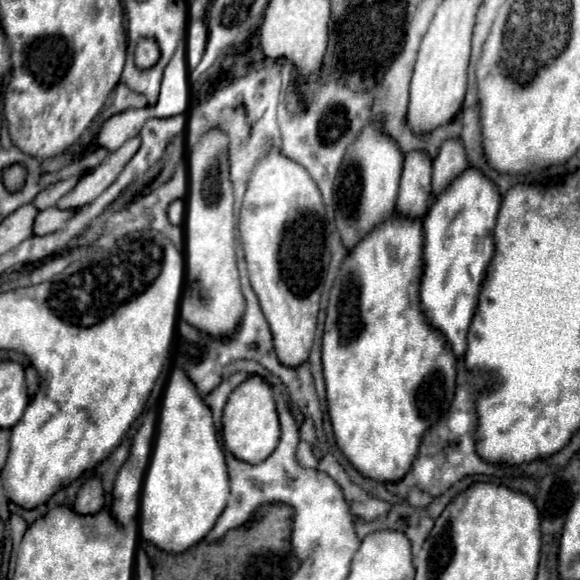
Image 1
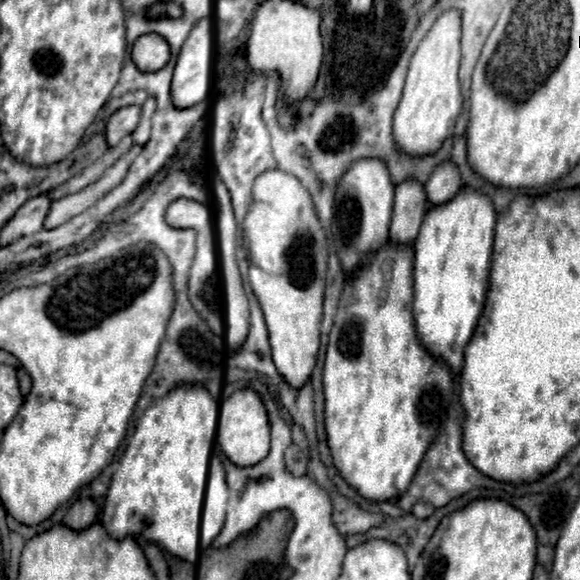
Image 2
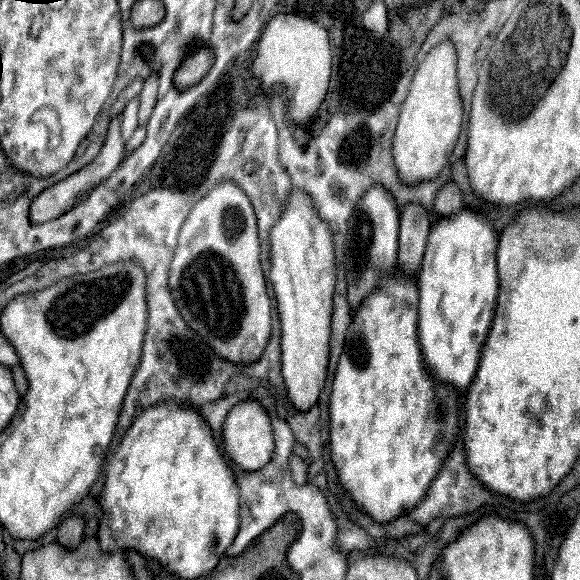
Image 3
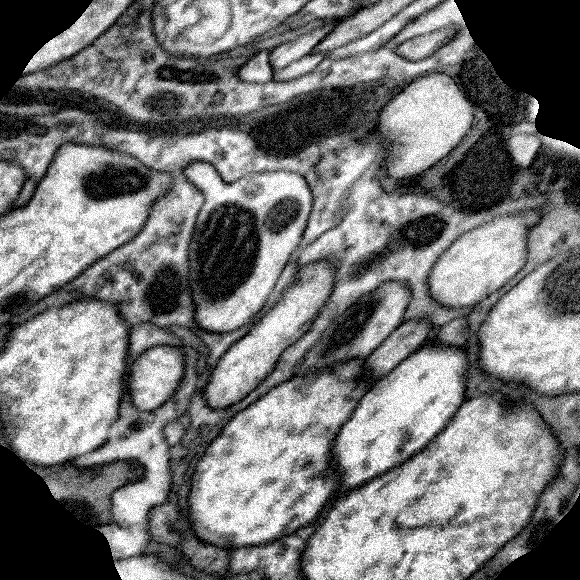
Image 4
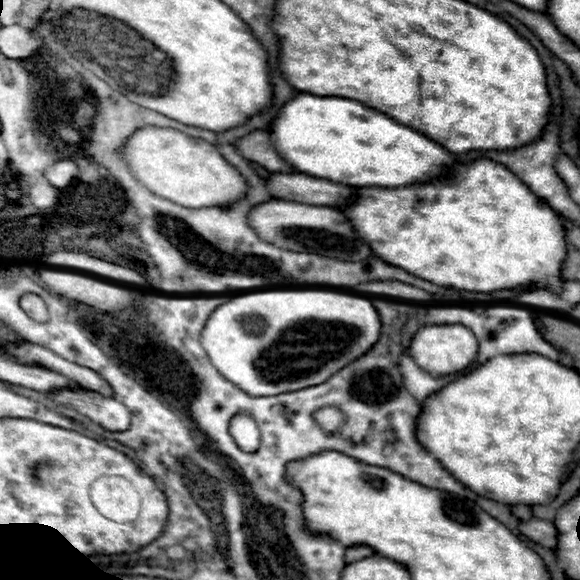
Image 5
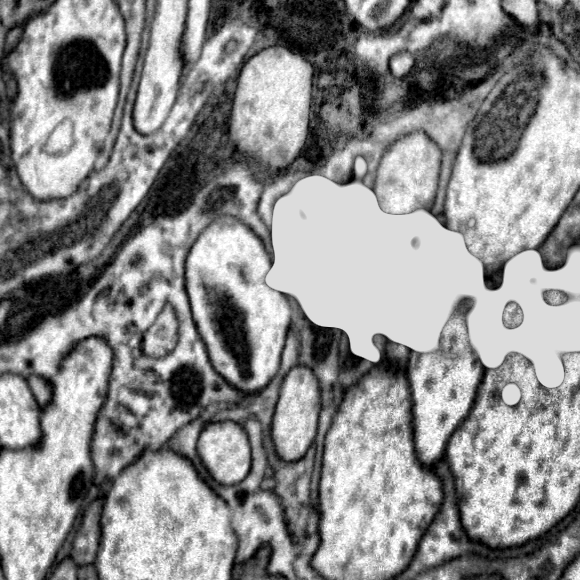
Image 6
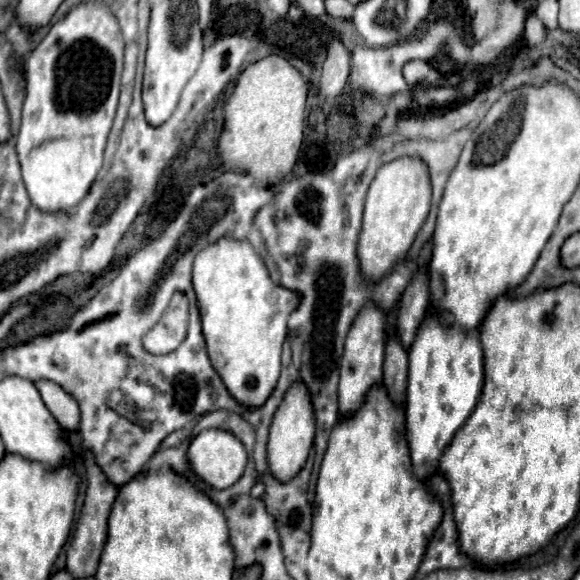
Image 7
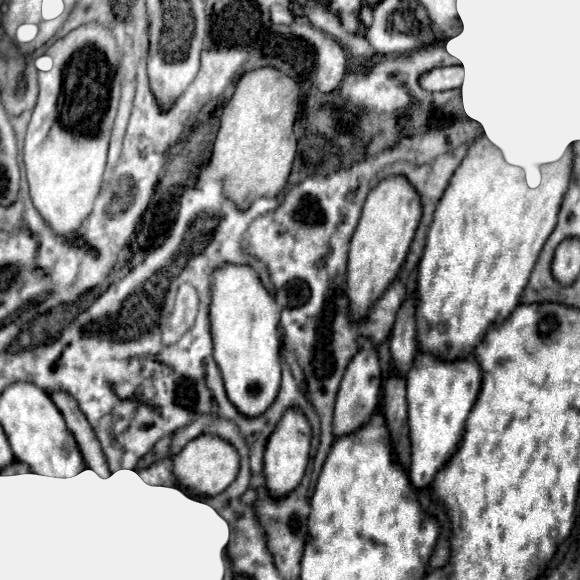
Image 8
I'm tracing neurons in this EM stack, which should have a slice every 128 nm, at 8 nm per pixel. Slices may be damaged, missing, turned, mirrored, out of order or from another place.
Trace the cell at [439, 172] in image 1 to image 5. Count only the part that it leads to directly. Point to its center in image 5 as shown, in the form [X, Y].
[256, 146]

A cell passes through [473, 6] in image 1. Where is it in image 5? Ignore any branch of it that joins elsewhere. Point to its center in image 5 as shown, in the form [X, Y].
[187, 170]

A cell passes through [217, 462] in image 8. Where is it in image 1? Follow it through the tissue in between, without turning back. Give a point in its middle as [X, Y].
[251, 428]

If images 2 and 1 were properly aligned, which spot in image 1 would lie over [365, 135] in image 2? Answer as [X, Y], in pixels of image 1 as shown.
[368, 136]

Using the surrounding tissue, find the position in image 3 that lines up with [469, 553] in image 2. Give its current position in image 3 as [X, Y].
[475, 553]

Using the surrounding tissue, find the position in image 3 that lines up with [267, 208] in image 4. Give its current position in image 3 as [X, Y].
[220, 241]

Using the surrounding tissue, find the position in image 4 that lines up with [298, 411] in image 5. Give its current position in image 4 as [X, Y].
[178, 225]

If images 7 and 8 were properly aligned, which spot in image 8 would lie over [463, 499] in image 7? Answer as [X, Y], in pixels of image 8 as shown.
[463, 499]

